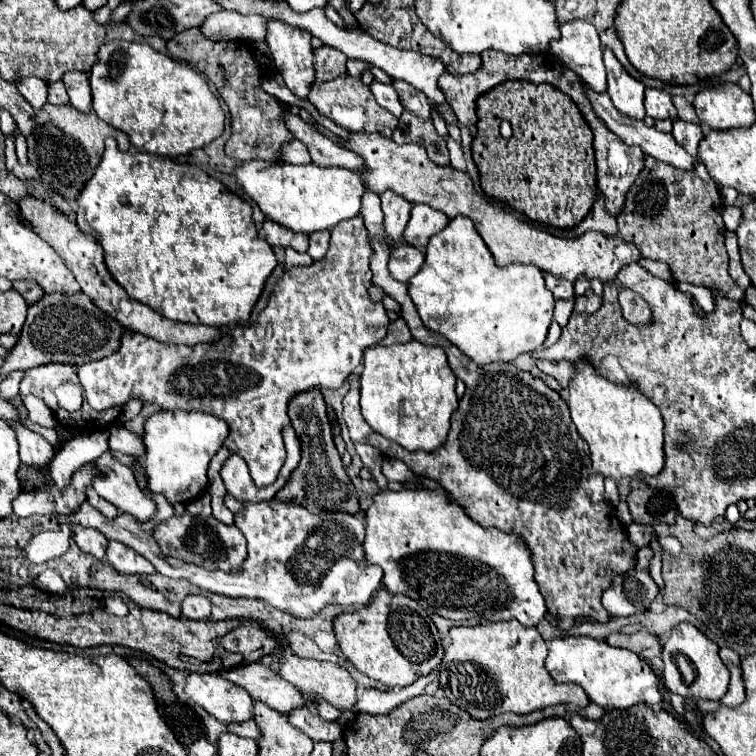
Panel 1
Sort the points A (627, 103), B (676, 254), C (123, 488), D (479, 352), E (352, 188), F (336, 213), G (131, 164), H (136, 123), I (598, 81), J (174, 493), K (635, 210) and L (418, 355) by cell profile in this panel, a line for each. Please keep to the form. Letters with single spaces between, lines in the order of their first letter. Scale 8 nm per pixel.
A
B K
C
D
E F
G
H
I
J
L

